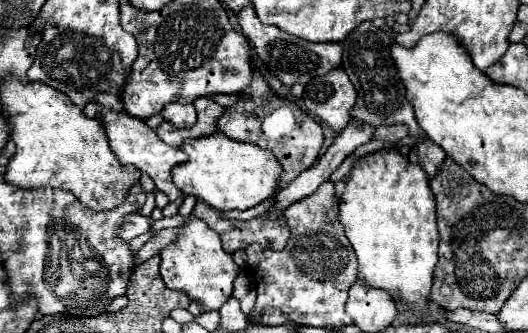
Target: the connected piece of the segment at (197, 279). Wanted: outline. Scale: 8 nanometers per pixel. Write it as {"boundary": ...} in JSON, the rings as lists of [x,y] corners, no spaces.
{"boundary":[[[192,218],[186,226],[180,228],[182,234],[176,242],[166,246],[160,252],[160,274],[168,288],[182,290],[188,294],[190,300],[198,302],[202,312],[220,310],[222,304],[230,298],[234,280],[240,274],[240,266],[232,260],[232,256],[222,248],[220,236],[206,226],[206,222]]]}

